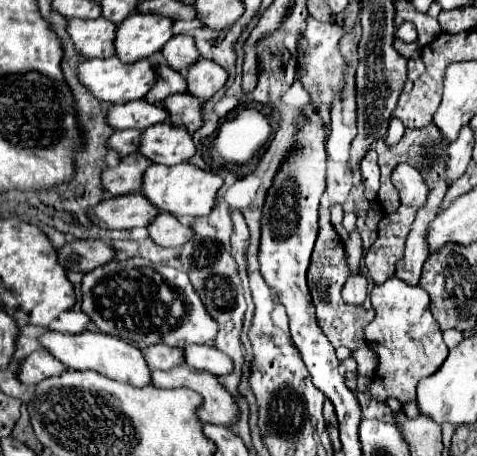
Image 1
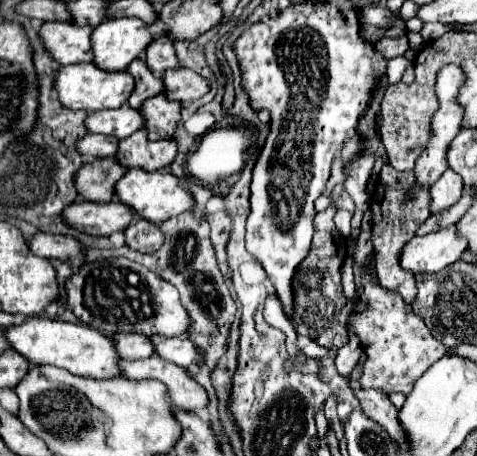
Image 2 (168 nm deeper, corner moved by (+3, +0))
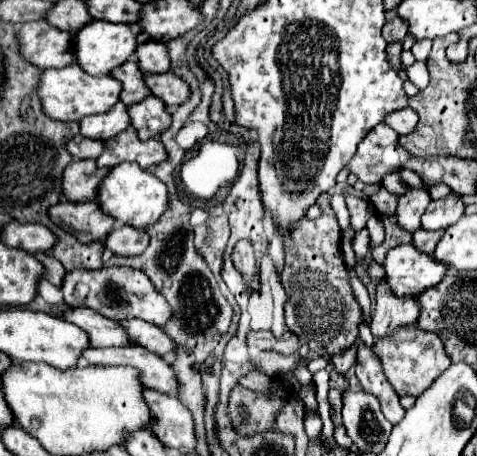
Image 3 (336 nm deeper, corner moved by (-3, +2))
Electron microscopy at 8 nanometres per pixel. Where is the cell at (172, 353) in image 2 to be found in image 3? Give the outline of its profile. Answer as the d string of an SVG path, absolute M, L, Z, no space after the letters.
M123 320L121 326L131 332L131 340L135 340L135 344L145 346L149 352L159 356L175 352L175 342L171 336L165 336L165 332L155 324L147 324L143 320Z

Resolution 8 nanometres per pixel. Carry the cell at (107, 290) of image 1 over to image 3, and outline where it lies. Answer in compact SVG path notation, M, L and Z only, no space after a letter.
M103 266L95 272L87 270L71 270L63 278L63 298L71 308L81 308L87 306L99 314L103 314L109 320L121 322L121 320L131 320L131 318L141 318L147 320L155 326L167 324L171 318L171 306L167 300L163 300L163 294L157 292L157 288L151 284L145 272L139 272L135 268L127 266Z

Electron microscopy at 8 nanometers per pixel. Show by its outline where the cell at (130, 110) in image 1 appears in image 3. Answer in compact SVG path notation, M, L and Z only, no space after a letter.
M117 102L115 108L111 108L105 114L87 116L81 120L81 134L95 138L95 140L109 140L111 136L117 136L119 132L127 130L131 126L131 120L127 120L127 106L123 102Z

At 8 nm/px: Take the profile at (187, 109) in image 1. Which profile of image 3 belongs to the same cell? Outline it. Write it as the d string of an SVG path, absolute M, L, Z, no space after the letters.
M147 96L143 102L129 106L127 112L131 116L131 126L139 132L141 140L155 138L171 126L171 114L157 96Z

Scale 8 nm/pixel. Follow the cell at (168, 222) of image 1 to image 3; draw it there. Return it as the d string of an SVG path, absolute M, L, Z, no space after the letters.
M127 224L123 226L115 226L109 236L105 238L107 248L111 248L115 254L121 256L135 256L139 252L143 252L149 244L149 236L145 230L137 230L137 228L127 228Z

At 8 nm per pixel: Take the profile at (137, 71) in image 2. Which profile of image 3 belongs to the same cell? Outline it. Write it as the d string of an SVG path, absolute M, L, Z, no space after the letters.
M135 58L127 60L123 66L115 68L111 72L111 76L115 76L117 80L121 80L123 90L121 90L121 102L131 106L137 104L141 100L145 100L151 92L147 92L147 84L143 84L143 72L139 70L139 64Z

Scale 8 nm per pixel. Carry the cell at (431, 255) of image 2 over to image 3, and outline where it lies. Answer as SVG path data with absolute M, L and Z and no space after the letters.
M399 244L389 250L383 268L397 296L421 294L425 288L439 284L447 272L447 266L439 264L433 254L417 252L413 244Z

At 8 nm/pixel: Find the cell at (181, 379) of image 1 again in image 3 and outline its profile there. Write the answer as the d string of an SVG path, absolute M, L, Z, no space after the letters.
M143 346L129 348L87 348L83 352L87 364L103 366L133 366L141 372L141 382L163 394L177 394L179 380L175 380L175 370L157 354L147 352Z

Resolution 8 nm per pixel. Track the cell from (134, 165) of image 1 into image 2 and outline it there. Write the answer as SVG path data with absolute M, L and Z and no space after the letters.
M95 158L85 162L73 176L77 194L87 202L111 202L113 182L121 178L125 168L113 158Z

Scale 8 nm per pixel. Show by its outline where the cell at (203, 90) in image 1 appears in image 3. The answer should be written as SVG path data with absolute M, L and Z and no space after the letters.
M173 72L145 76L145 84L151 94L159 96L167 106L179 106L191 98L191 86Z

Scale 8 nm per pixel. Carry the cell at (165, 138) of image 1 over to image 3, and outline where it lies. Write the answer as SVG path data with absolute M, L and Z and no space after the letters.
M127 128L109 142L105 142L105 152L99 156L97 164L113 168L121 162L137 162L143 170L149 170L169 158L161 140L151 138L147 142L139 140L135 128Z

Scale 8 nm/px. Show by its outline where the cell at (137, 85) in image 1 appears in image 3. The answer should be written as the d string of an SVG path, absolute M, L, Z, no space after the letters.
M71 64L67 68L45 70L37 94L43 102L43 112L49 118L67 122L67 120L81 120L89 114L109 112L119 102L121 88L123 86L113 76L87 76L83 68L77 68L77 64Z

